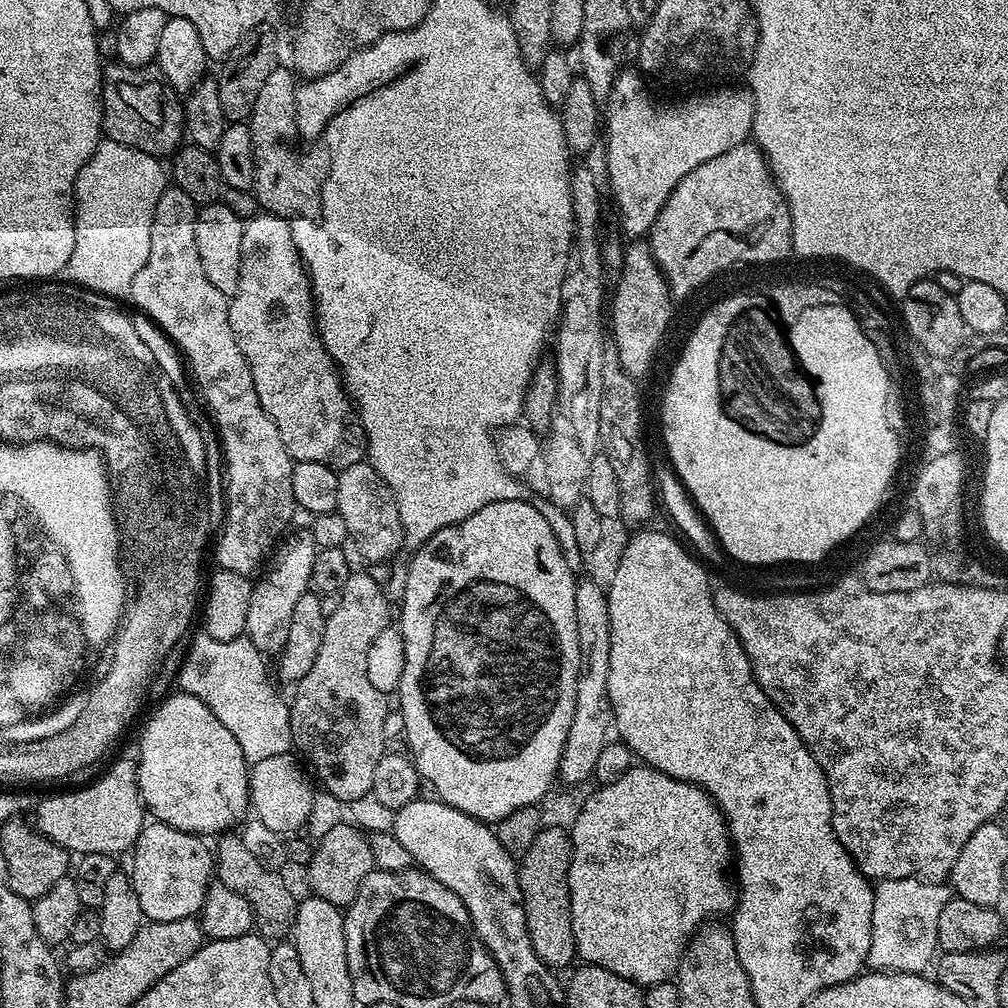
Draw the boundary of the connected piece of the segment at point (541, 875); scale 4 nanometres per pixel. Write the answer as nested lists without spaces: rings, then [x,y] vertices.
[[[564,826],[541,828],[530,850],[526,850],[526,854],[518,860],[520,893],[524,899],[530,946],[534,946],[534,954],[538,954],[549,970],[566,967],[577,959],[568,889],[571,861],[572,838],[569,829]]]

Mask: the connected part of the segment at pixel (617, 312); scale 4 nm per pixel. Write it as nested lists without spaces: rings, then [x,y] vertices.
[[[632,242],[624,248],[624,259],[619,265],[620,281],[616,284],[616,293],[610,296],[612,324],[610,320],[610,340],[616,343],[614,354],[620,363],[620,369],[627,376],[641,378],[652,368],[652,359],[668,332],[668,323],[672,320],[674,297],[668,291],[668,283],[652,257],[651,247],[644,242]]]

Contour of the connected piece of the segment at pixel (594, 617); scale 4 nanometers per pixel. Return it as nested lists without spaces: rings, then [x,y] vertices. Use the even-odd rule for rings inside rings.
[[[581,579],[574,594],[574,618],[578,626],[580,665],[574,694],[574,718],[570,718],[570,734],[566,734],[566,746],[562,750],[558,773],[559,783],[564,784],[580,784],[593,775],[598,754],[610,740],[610,729],[614,724],[608,701],[610,610],[607,591],[592,580]]]

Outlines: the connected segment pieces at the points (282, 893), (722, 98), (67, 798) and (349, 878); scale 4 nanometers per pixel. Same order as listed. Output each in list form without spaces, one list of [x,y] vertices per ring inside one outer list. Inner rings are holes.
[[[224,834],[214,844],[214,876],[230,890],[238,890],[246,902],[250,902],[254,924],[265,937],[284,936],[293,931],[296,923],[298,896],[288,889],[288,884],[279,876],[275,867],[269,866],[246,848],[240,834]]]
[[[636,70],[617,72],[606,97],[608,105],[602,108],[606,136],[608,132],[608,149],[604,152],[608,184],[620,215],[619,231],[625,237],[632,236],[628,238],[647,237],[674,186],[702,162],[710,162],[710,158],[745,143],[754,122],[754,102],[747,87],[720,86],[677,104],[659,104],[643,92],[643,79]]]
[[[120,760],[101,780],[77,792],[64,792],[35,805],[34,826],[43,836],[72,854],[106,853],[111,856],[129,851],[146,823],[146,809],[140,796],[138,768],[135,763]]]
[[[343,822],[318,840],[313,857],[306,867],[311,895],[322,898],[327,904],[347,906],[360,893],[362,882],[374,870],[369,837],[351,822]]]

